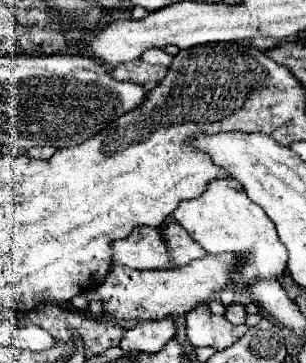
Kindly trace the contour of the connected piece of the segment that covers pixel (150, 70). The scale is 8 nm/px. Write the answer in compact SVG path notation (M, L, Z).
M132 61L132 63L124 63L112 69L112 75L118 81L134 81L134 83L146 83L146 81L162 81L166 75L166 67L164 65L150 65L144 61Z

